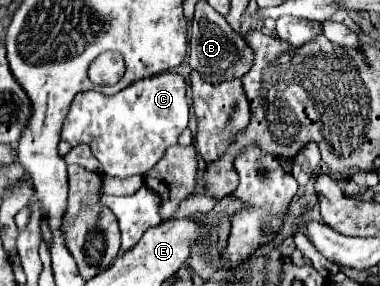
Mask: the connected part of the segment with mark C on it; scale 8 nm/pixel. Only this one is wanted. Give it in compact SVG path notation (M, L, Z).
M165 72L153 78L143 78L113 96L105 96L97 90L79 92L63 124L61 138L71 146L81 142L89 144L107 176L143 176L159 162L165 148L177 144L177 138L187 128L187 122L189 102L185 76Z

